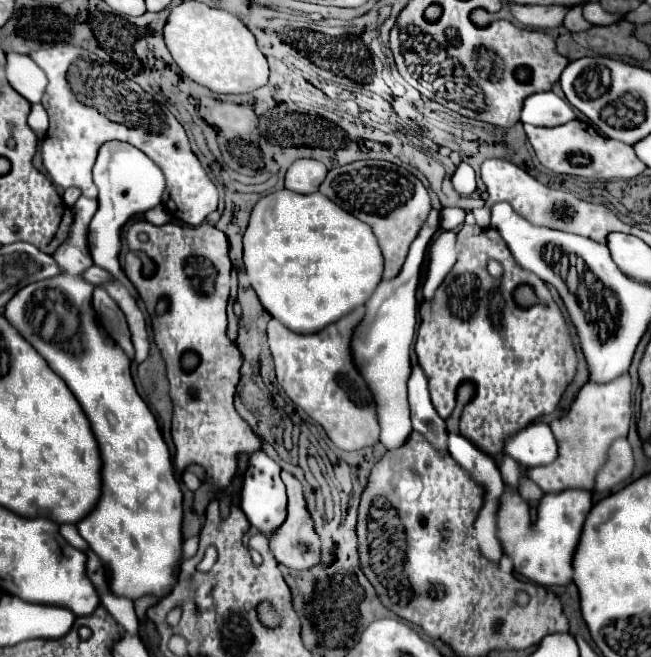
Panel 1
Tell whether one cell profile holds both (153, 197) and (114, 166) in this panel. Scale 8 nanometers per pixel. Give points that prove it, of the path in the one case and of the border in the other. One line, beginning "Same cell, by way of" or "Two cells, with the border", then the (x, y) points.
Same cell, by way of (133, 181)

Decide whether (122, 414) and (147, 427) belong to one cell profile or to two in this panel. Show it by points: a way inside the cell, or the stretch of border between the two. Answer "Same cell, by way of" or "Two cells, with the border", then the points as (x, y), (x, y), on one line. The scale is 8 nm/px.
Same cell, by way of (134, 419)

